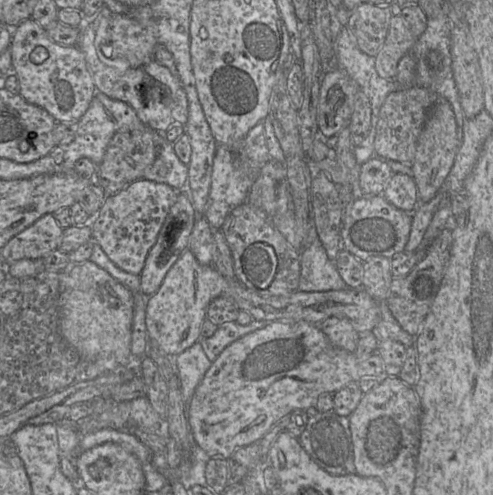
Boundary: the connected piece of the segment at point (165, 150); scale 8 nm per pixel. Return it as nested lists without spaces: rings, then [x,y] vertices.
[[[164,138],[154,163],[146,169],[143,179],[164,183],[176,191],[185,190],[188,165],[181,162],[173,149],[173,143]]]

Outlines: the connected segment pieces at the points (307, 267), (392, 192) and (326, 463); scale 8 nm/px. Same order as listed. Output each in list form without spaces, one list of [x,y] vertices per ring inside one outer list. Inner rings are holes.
[[[310,208],[307,246],[300,252],[300,278],[298,291],[320,292],[348,288],[337,271],[335,262],[329,260],[318,238]]]
[[[394,173],[382,196],[397,209],[412,213],[418,202],[417,185],[412,176]]]
[[[333,410],[314,413],[310,415],[306,428],[298,440],[310,458],[330,475],[344,476],[355,473],[349,417],[340,416]]]

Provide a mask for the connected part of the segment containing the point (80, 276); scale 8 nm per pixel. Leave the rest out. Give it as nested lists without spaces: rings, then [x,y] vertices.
[[[91,260],[72,264],[59,272],[59,331],[64,340],[83,358],[104,371],[125,368],[130,362],[133,306],[133,293]]]

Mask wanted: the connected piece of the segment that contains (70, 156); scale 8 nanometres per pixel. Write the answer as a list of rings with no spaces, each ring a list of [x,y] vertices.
[[[96,91],[94,98],[84,113],[78,120],[75,138],[65,146],[63,163],[60,171],[64,173],[74,172],[74,164],[80,158],[89,158],[96,165],[99,165],[104,157],[106,148],[114,136],[119,131],[139,130],[147,128],[138,118],[135,110],[127,103],[111,99],[104,93]]]

